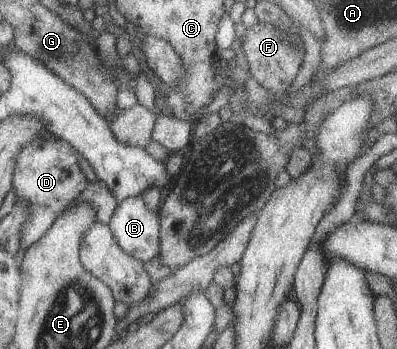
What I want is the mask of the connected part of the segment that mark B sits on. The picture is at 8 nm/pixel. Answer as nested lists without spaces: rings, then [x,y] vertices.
[[[140,196],[118,202],[107,225],[118,246],[137,261],[146,264],[159,255],[159,215],[147,209]]]

